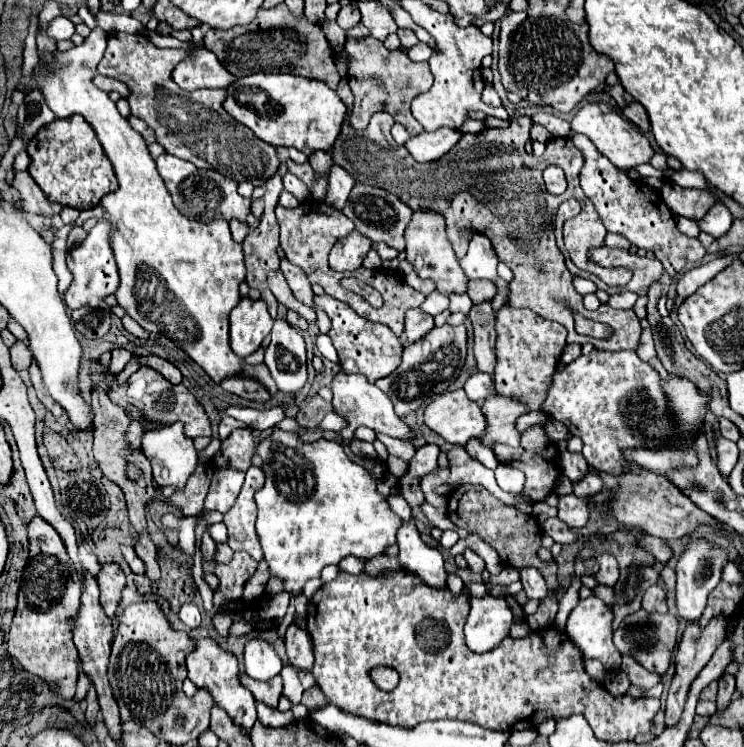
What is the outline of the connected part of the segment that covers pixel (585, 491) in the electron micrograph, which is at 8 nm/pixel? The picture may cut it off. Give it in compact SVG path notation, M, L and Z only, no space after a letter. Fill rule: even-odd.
M589 470L585 478L581 478L579 482L573 482L573 494L577 498L591 498L595 496L595 492L601 492L603 490L603 478L597 470Z

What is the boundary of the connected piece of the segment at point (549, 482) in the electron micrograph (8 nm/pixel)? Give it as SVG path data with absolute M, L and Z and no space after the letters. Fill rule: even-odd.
M533 426L527 428L521 436L521 444L517 448L505 446L505 444L495 444L493 446L495 458L511 468L517 468L525 474L525 486L523 486L523 494L531 500L531 502L543 502L545 496L549 496L561 476L561 460L559 460L559 450L557 444L553 440L547 438L545 428L543 426Z

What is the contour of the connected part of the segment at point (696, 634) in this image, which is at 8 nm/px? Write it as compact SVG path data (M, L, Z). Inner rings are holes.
M715 618L707 624L707 628L701 630L699 624L687 624L685 632L683 632L683 638L681 638L681 644L679 644L679 650L675 654L675 666L677 666L677 672L675 672L675 678L673 678L673 684L669 688L669 696L667 696L667 708L665 708L665 726L675 726L679 724L681 720L681 714L683 714L683 708L685 708L685 702L687 702L687 694L689 694L689 688L695 680L695 676L703 670L703 664L707 664L707 660L713 656L715 648L723 642L723 632L725 632L725 622L723 618Z

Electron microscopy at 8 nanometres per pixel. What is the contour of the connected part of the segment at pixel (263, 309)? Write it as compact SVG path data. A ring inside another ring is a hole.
M241 298L241 302L231 312L231 348L237 356L245 358L253 354L263 338L271 332L273 318L269 316L267 304L263 300Z

